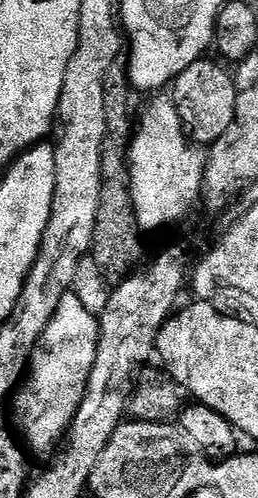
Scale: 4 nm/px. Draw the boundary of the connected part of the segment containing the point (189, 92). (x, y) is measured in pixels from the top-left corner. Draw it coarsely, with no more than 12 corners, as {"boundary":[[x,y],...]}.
{"boundary":[[195,61],[170,92],[193,141],[218,141],[232,125],[231,74]]}

